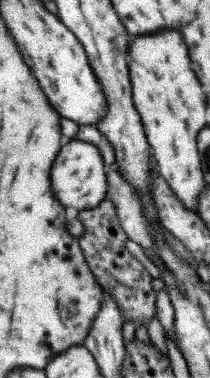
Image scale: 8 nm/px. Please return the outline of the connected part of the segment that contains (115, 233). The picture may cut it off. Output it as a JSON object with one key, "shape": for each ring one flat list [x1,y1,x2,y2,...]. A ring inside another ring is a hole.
{"shape":[[104,198,96,207,73,214,84,227,83,235,78,240,79,247,96,282,104,292,115,298,123,322,132,320,135,328,140,322,147,326,150,318,155,317,155,293,150,283,153,278,125,249,124,244,128,238,120,228,114,203]]}

